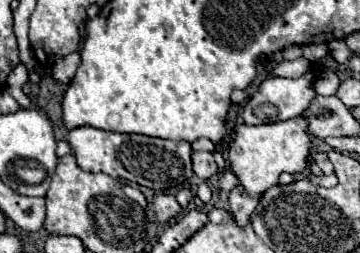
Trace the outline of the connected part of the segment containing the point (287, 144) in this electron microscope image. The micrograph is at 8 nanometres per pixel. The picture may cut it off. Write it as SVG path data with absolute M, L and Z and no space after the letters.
M296 117L278 123L264 123L264 125L240 125L236 129L236 137L228 151L230 169L236 173L244 189L252 193L252 197L260 197L266 189L278 185L278 177L282 173L300 175L308 167L312 147L312 135L308 133L308 119Z

